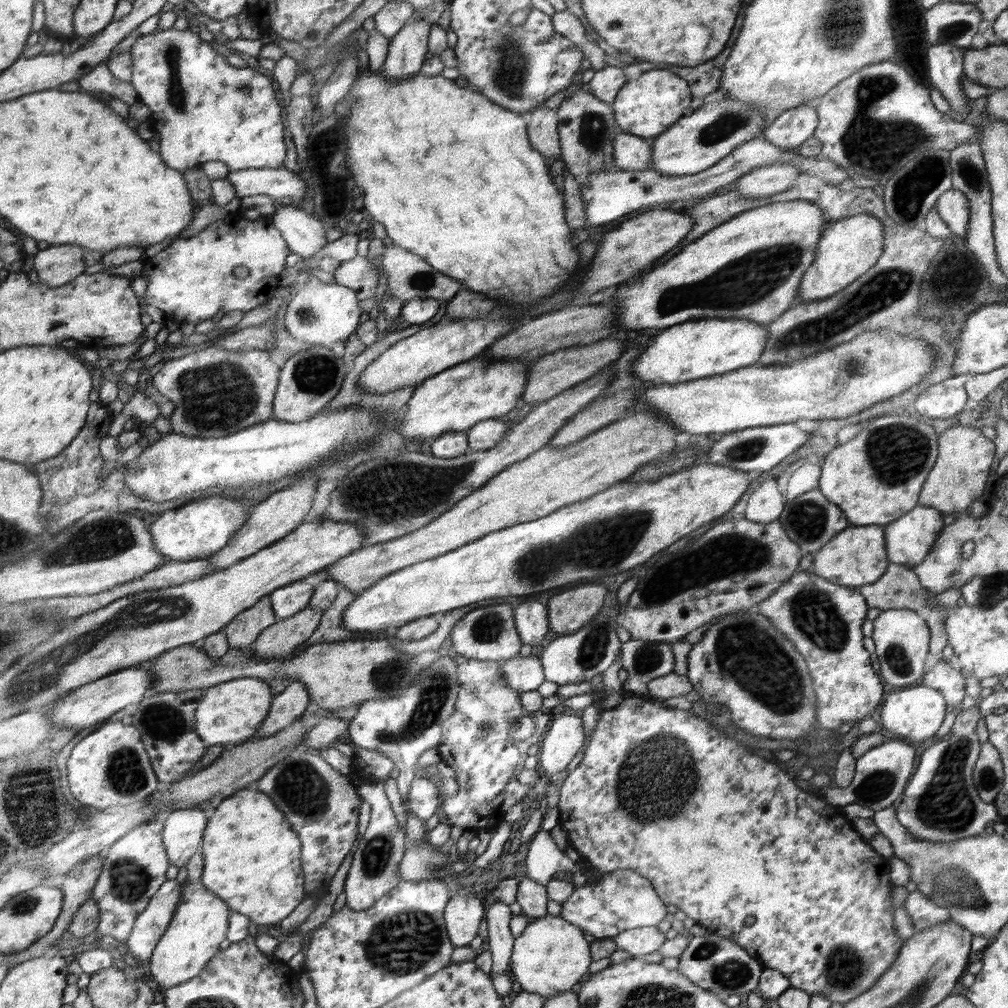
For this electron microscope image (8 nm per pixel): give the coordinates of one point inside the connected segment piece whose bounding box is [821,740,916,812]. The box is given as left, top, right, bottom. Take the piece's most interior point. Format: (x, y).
(881, 774)

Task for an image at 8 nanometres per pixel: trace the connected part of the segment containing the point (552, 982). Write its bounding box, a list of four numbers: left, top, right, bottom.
[509,915,590,999]

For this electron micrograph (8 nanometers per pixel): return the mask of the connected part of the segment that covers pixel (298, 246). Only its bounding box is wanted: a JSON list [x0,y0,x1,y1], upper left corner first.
[269,202,326,259]

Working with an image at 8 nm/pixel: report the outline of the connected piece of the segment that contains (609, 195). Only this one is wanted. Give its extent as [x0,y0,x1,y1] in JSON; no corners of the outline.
[582,135,855,226]

